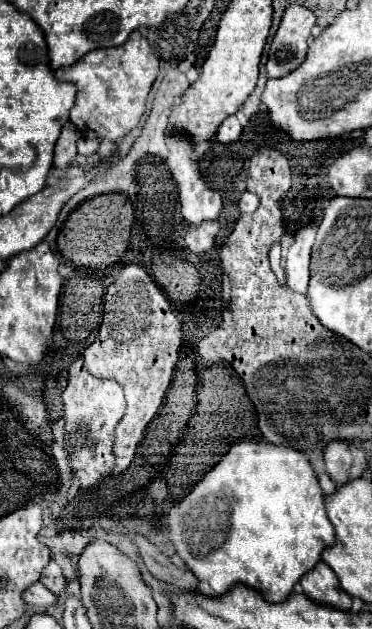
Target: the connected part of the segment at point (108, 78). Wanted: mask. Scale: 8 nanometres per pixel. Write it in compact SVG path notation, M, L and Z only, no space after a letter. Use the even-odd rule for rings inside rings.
M133 32L129 40L117 48L101 48L85 54L77 64L57 70L59 82L71 82L77 86L75 106L69 112L71 122L85 134L93 134L99 140L117 142L131 132L143 112L147 94L159 74L159 58L153 54L149 42Z

